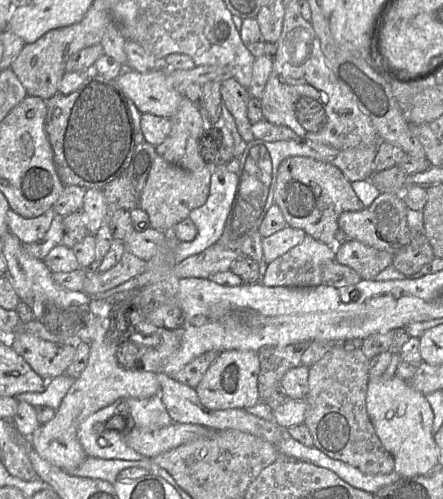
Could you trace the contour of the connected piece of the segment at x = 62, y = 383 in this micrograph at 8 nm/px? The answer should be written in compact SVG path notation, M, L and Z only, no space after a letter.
M67 374L60 375L47 381L44 392L21 393L16 396L16 399L18 402L25 401L32 407L50 407L57 410L75 382L75 379Z

